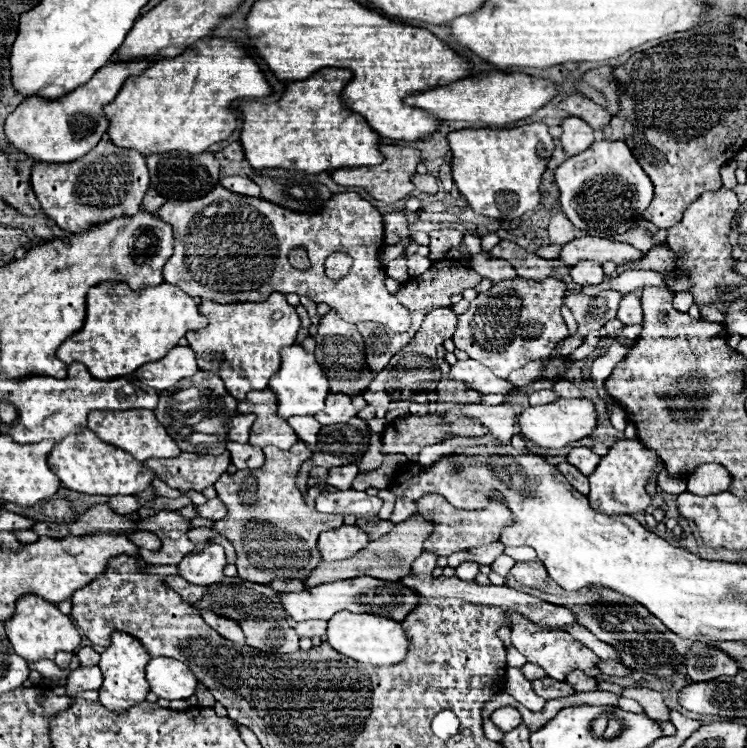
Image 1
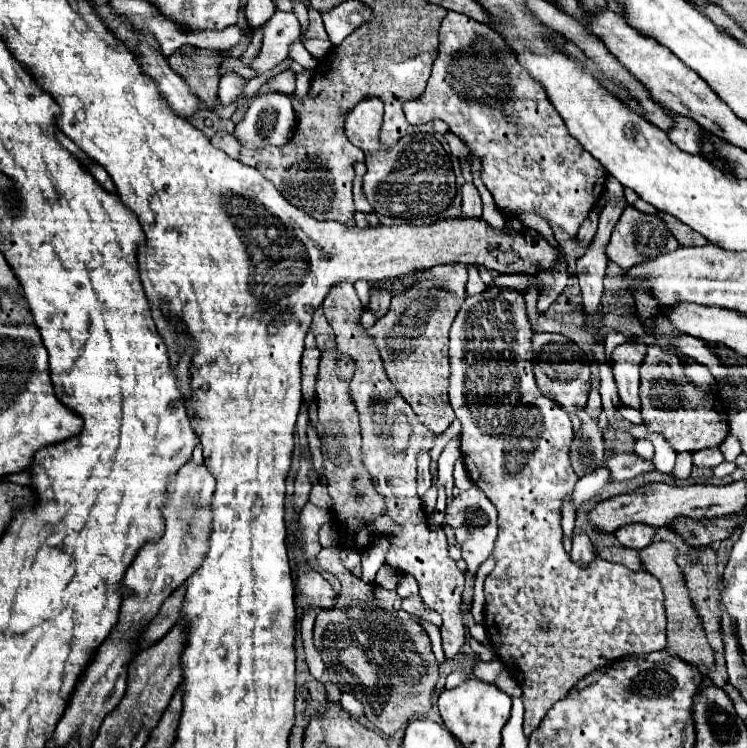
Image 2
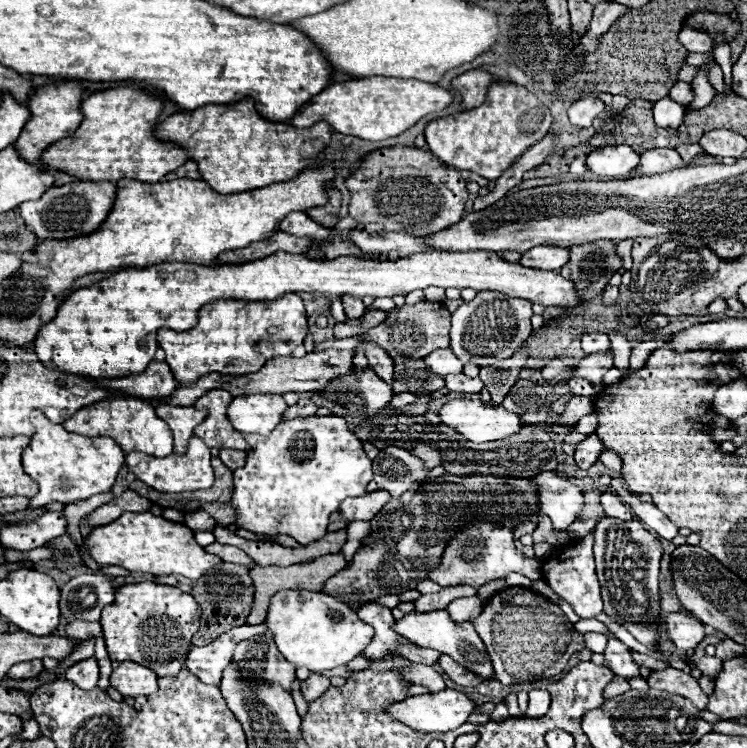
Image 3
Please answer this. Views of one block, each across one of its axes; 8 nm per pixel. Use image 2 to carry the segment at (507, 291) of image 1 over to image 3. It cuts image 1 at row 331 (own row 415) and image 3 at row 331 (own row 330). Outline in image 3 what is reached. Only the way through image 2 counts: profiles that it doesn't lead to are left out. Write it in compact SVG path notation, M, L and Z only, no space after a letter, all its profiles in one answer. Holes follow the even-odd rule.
M478 292L474 300L464 302L456 312L452 312L452 328L450 328L452 344L450 344L450 348L464 364L494 366L496 362L510 358L528 340L528 336L532 334L530 316L532 316L532 302L524 302L522 298L508 298L506 294Z

